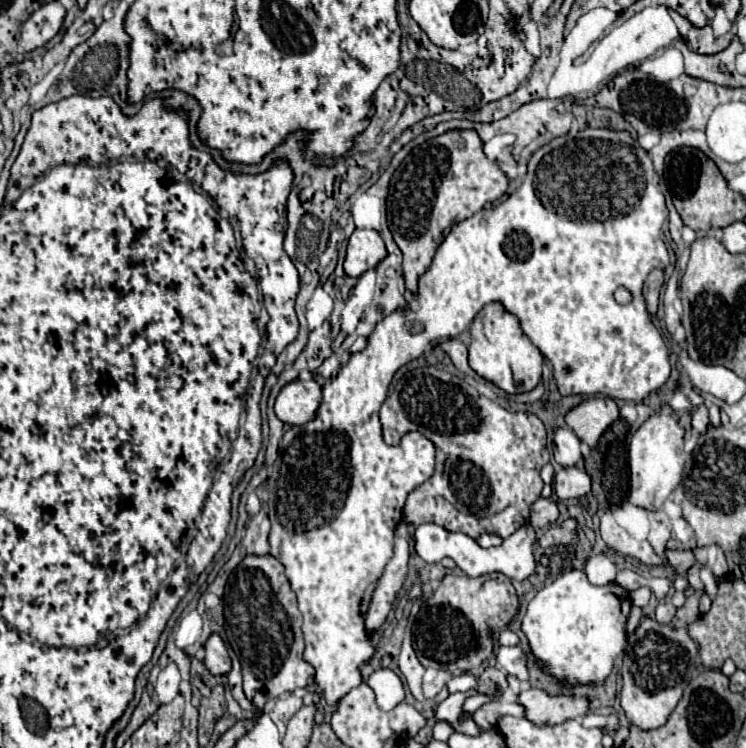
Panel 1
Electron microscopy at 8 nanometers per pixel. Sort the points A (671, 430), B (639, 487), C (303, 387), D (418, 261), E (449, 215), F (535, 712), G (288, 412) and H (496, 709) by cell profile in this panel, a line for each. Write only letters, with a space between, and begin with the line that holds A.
A B
C G
D E
F
H

